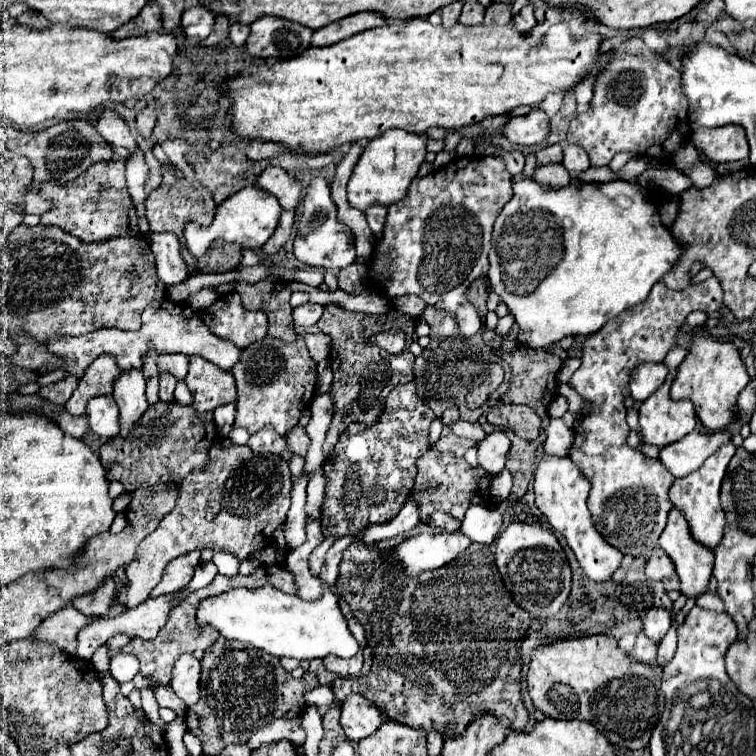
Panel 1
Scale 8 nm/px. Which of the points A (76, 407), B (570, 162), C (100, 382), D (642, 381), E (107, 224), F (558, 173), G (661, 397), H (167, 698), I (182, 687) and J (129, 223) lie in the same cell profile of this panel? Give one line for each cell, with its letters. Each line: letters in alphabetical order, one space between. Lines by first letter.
A C
B
D
E J
F
G
H
I

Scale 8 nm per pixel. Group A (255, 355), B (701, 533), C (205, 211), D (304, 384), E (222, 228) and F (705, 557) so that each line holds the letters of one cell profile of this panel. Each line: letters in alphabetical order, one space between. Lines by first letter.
A D
B
C
E
F

